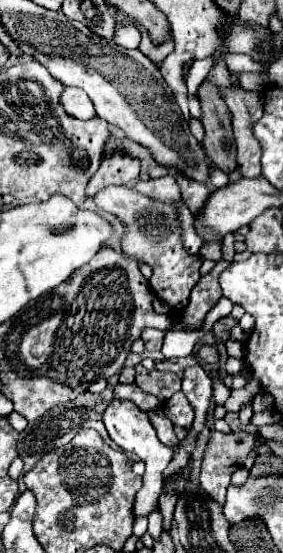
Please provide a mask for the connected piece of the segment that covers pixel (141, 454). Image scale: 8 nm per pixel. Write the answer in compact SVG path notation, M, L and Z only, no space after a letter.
M113 399L113 403L107 407L105 415L103 415L103 423L111 435L111 439L121 445L123 451L133 451L145 465L145 475L143 475L143 487L141 491L137 493L135 497L135 515L149 515L155 507L157 507L157 499L159 499L159 493L161 493L161 487L163 487L163 471L167 469L169 461L173 459L173 449L165 447L157 435L155 435L155 429L153 425L149 423L147 419L147 413L141 411L135 403L131 401L119 401L119 399Z

